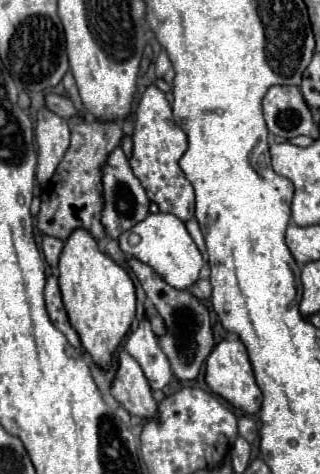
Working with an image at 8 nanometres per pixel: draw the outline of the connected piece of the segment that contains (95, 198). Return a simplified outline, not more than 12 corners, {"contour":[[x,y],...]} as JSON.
{"contour":[[79,122],[41,192],[37,228],[97,242],[101,168],[119,146],[117,122]]}

